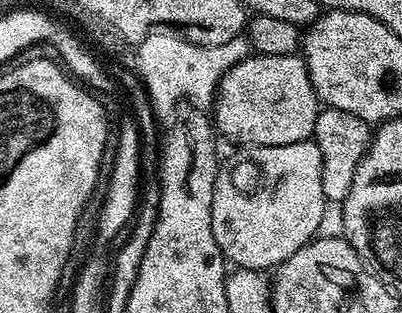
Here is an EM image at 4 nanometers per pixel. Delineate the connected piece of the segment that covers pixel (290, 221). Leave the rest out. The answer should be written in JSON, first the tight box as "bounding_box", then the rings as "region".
{"bounding_box":[211,141,326,271],"region":[[[315,141],[281,144],[277,147],[250,146],[216,174],[211,218],[214,238],[224,258],[240,269],[269,271],[286,262],[310,244],[319,232],[326,197],[323,185],[323,160]]]}

